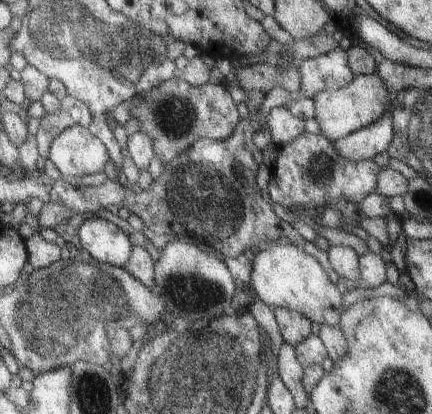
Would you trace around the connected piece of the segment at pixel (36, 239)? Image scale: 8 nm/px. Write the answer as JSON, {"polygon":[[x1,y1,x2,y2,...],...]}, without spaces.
{"polygon":[[22,222,17,230,19,236,23,239,23,244,27,253,27,262,32,265,33,269,45,268,48,264,56,262,60,257,61,249,55,244,55,242,48,242,36,232,32,233,31,229]]}

